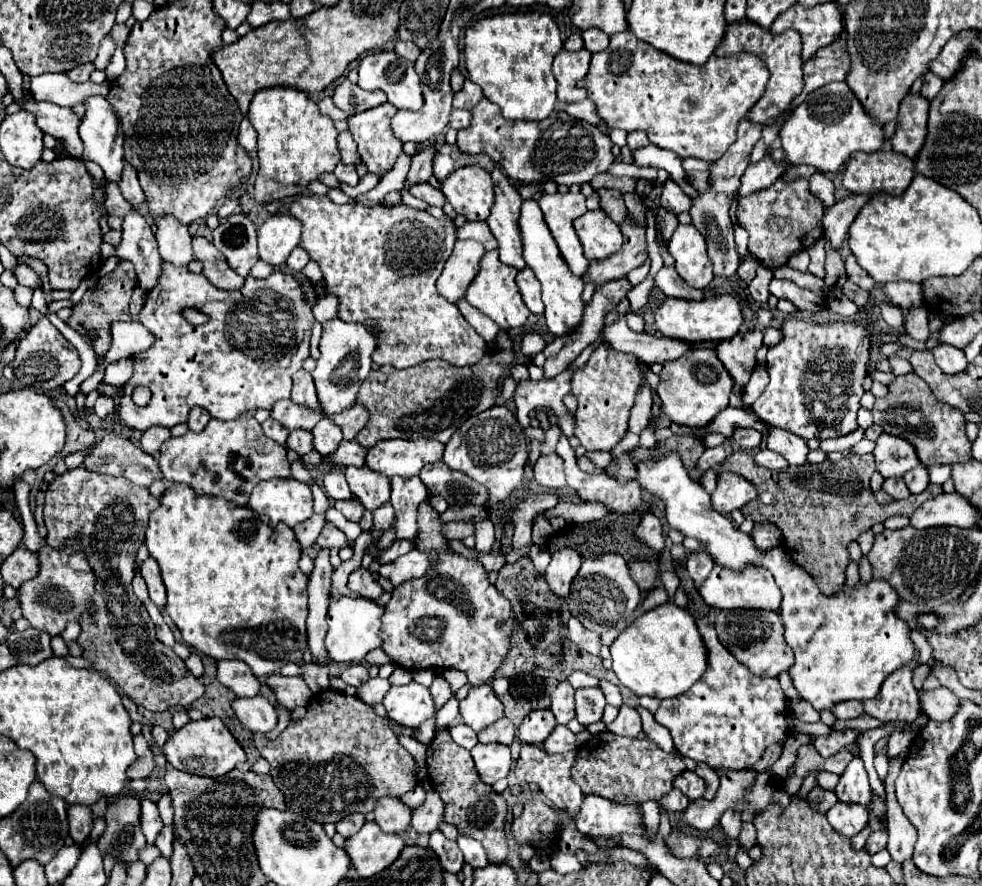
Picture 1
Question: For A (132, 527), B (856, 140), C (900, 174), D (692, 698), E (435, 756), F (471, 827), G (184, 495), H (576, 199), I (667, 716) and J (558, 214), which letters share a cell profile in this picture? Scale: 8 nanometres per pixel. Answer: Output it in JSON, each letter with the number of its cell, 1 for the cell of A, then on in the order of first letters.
{"A":1,"B":2,"C":3,"D":4,"E":5,"F":5,"G":6,"H":7,"I":4,"J":7}

